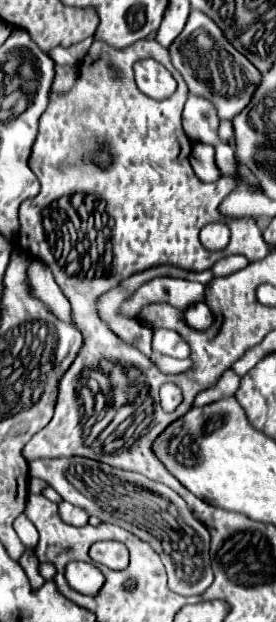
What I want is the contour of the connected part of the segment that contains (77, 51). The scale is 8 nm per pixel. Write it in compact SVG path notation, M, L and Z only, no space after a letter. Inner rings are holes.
M86 38L80 44L74 44L70 48L60 47L61 50L54 48L50 52L50 56L54 56L56 64L78 64L78 62L82 62L82 56L86 56L86 48L90 48L92 42L94 42L94 38ZM60 58L62 58L62 62L58 62Z

